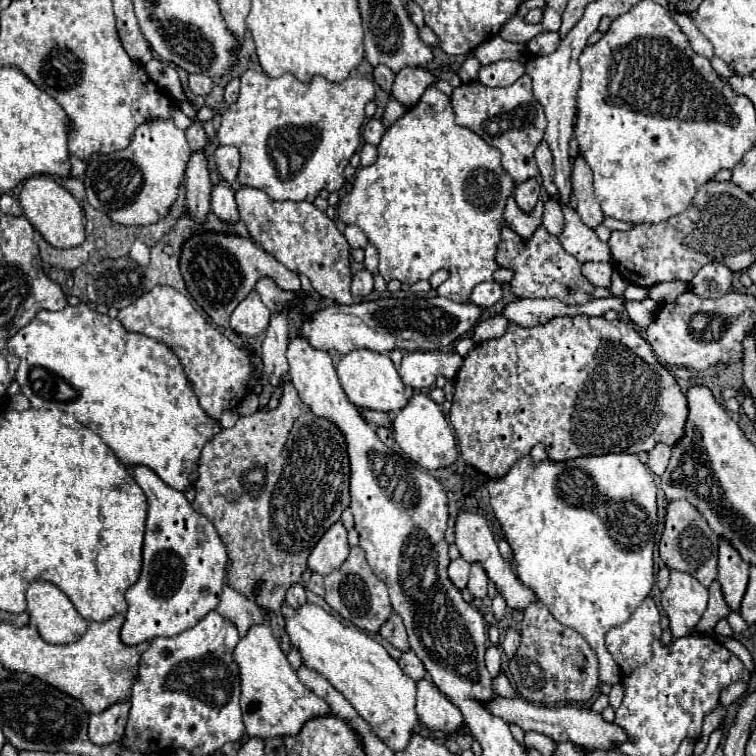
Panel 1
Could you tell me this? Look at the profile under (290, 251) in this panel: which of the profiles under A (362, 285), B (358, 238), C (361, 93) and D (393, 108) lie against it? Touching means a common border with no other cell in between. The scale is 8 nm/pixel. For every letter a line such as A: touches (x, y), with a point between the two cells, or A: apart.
A: touches (350, 286)
B: touches (347, 241)
C: touches (271, 197)
D: apart

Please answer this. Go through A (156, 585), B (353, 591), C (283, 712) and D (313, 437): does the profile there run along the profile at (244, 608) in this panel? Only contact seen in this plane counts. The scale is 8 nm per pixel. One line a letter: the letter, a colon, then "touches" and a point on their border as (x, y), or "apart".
A: touches (220, 596)
B: apart
C: touches (252, 624)
D: touches (249, 598)

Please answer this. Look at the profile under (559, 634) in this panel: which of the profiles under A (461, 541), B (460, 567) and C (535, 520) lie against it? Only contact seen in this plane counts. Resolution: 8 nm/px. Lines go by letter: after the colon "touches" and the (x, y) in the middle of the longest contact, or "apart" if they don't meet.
A: touches (530, 604)
B: apart
C: touches (578, 633)

